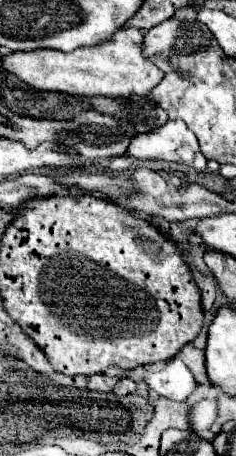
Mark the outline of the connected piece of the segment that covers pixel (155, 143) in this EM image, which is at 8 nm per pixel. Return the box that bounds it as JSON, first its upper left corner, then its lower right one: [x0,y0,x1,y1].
[128,119,206,171]

